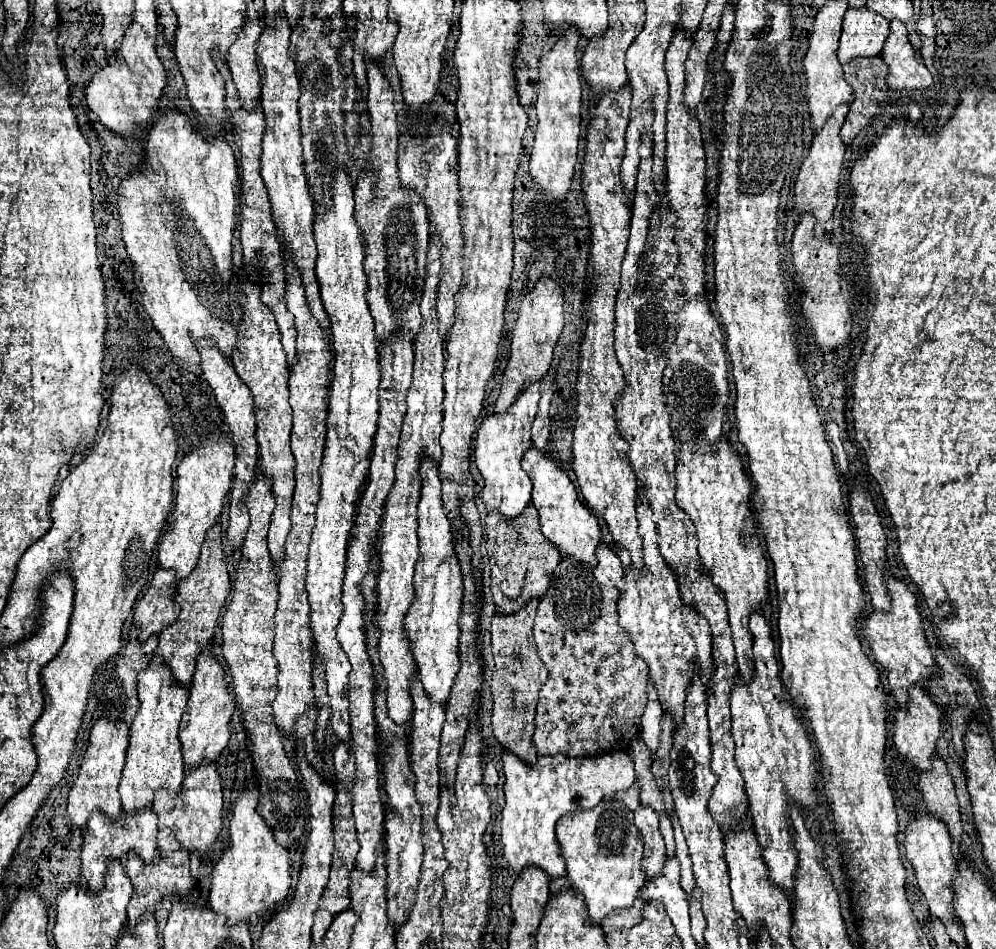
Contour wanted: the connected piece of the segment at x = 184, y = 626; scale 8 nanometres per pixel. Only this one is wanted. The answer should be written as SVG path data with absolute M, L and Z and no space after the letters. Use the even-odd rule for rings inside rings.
M219 521L205 535L205 541L201 545L201 557L199 557L195 569L185 579L181 579L179 593L177 593L177 603L181 605L181 613L173 625L165 627L165 631L159 633L159 647L155 649L155 653L161 655L167 661L167 665L171 667L173 677L185 687L189 687L189 683L191 683L197 653L211 641L221 607L231 591L229 565L227 565L227 559L223 553L221 535L223 535L223 527Z

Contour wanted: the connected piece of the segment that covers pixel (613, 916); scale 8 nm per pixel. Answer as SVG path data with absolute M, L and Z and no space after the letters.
M637 899L633 903L633 907L627 907L623 911L613 911L609 913L603 921L601 921L601 927L605 933L611 933L615 929L621 929L621 927L633 927L633 923L639 923L641 921L641 909L643 909L643 899Z

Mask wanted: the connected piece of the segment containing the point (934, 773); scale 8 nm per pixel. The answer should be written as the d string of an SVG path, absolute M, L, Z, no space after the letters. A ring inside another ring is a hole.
M935 753L931 769L919 771L919 787L923 799L927 803L929 813L937 815L941 821L947 823L951 839L955 843L961 841L961 817L959 817L959 803L955 797L953 779L945 767L945 761Z

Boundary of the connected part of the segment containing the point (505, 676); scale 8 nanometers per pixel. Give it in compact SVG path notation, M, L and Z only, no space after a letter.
M529 599L523 609L511 615L495 613L491 619L491 641L493 641L493 677L491 677L491 699L493 699L493 733L499 743L521 757L527 765L537 761L537 749L533 745L533 719L539 699L539 689L547 681L547 669L541 663L535 641L531 635L535 611L539 599Z

